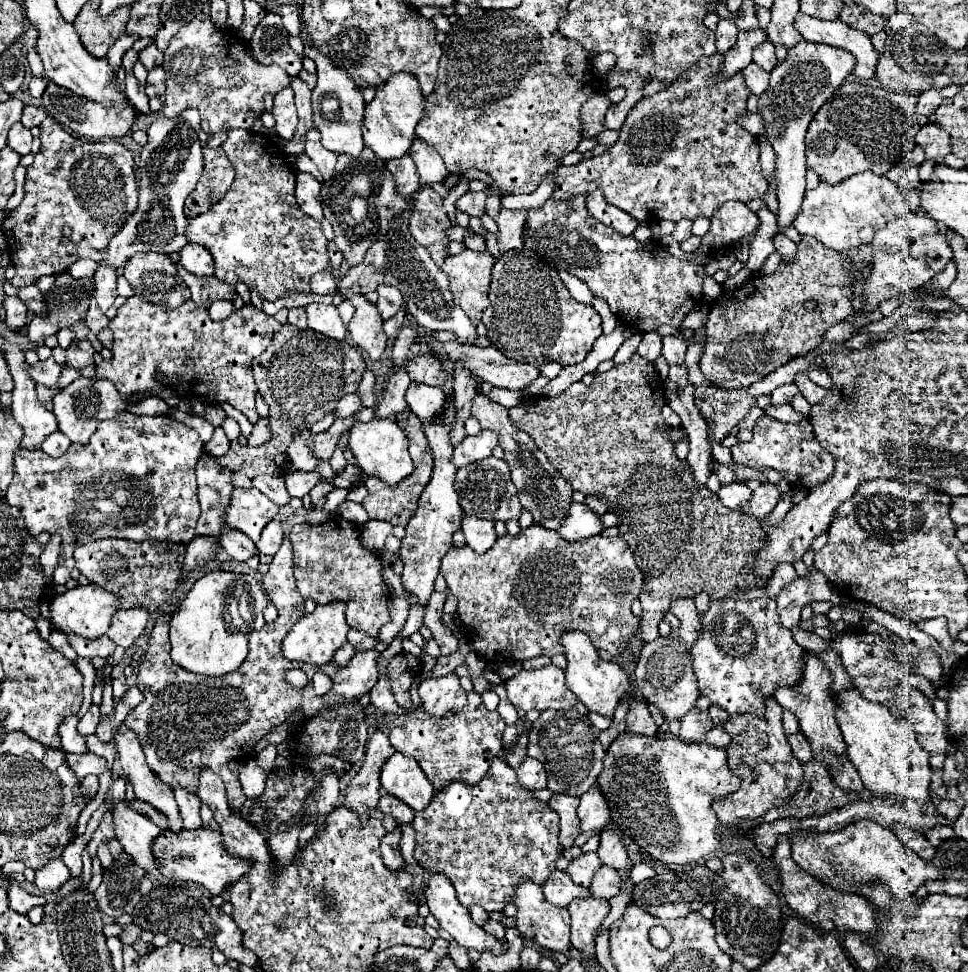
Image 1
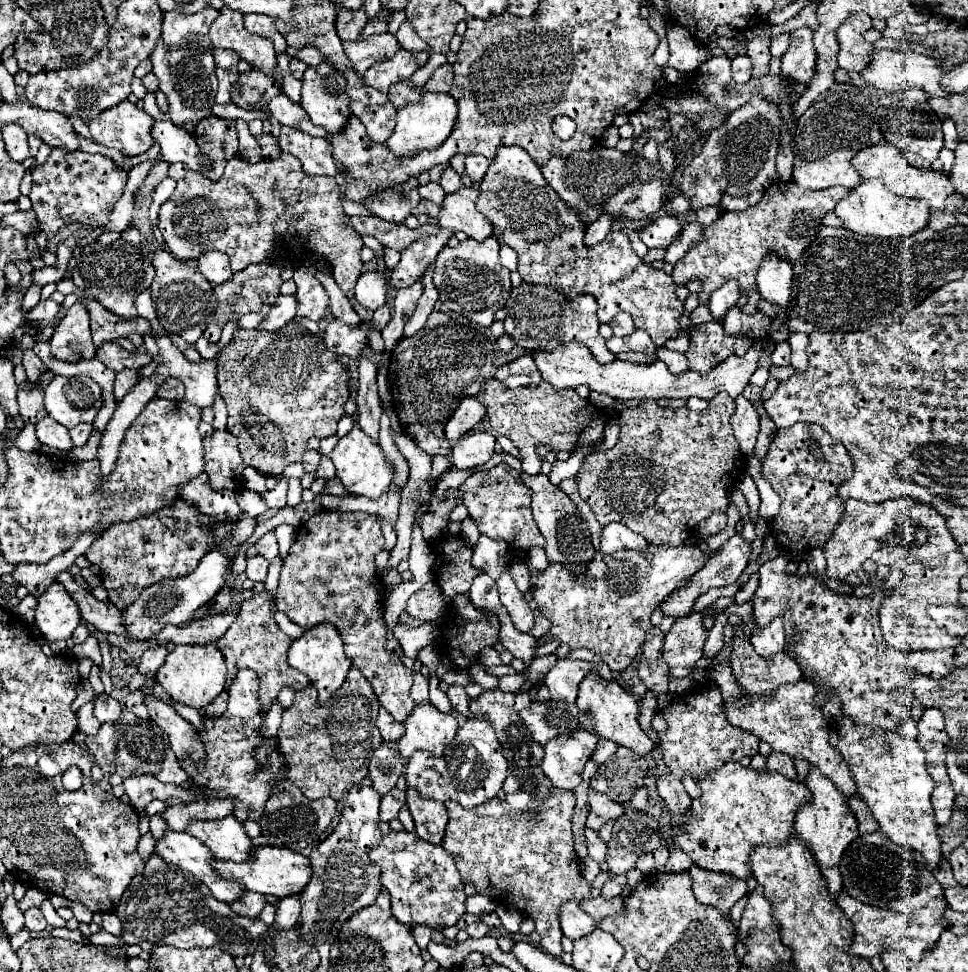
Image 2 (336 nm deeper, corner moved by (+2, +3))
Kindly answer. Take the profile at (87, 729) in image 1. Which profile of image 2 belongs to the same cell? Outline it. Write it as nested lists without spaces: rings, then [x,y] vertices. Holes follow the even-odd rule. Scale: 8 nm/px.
[[[103,693],[103,695],[99,695],[99,697],[95,699],[93,713],[95,713],[95,717],[97,717],[101,723],[115,723],[115,721],[119,719],[119,715],[121,715],[121,705],[119,705],[115,699],[111,699],[111,697],[107,697],[107,695]]]

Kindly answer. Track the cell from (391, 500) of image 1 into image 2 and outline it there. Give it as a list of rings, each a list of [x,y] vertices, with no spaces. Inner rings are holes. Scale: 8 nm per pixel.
[[[439,311],[429,315],[417,335],[403,337],[395,345],[389,363],[393,407],[403,433],[429,457],[449,455],[451,443],[445,439],[443,429],[457,409],[457,403],[461,403],[463,397],[477,395],[481,383],[491,377],[493,359],[495,347],[489,329],[479,329],[465,317],[451,317]]]

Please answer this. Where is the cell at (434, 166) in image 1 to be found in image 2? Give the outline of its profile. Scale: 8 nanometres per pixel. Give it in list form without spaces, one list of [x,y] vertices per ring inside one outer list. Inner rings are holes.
[[[447,165],[441,173],[441,179],[439,179],[439,185],[443,187],[445,193],[453,193],[453,191],[459,191],[461,189],[461,177],[455,173],[455,169],[451,165]]]

